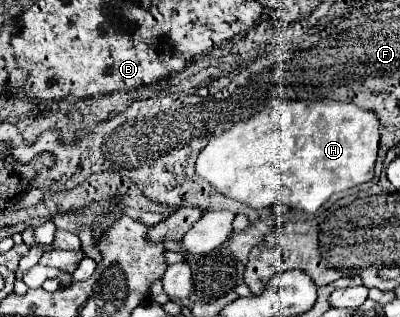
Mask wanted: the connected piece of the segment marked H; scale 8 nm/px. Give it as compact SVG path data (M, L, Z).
M280 97L270 99L266 109L258 111L254 117L232 125L220 135L212 135L208 145L200 151L196 173L220 193L256 209L286 203L288 207L302 209L304 213L316 213L334 193L362 185L374 177L378 141L378 117L370 109L330 99L292 101Z

